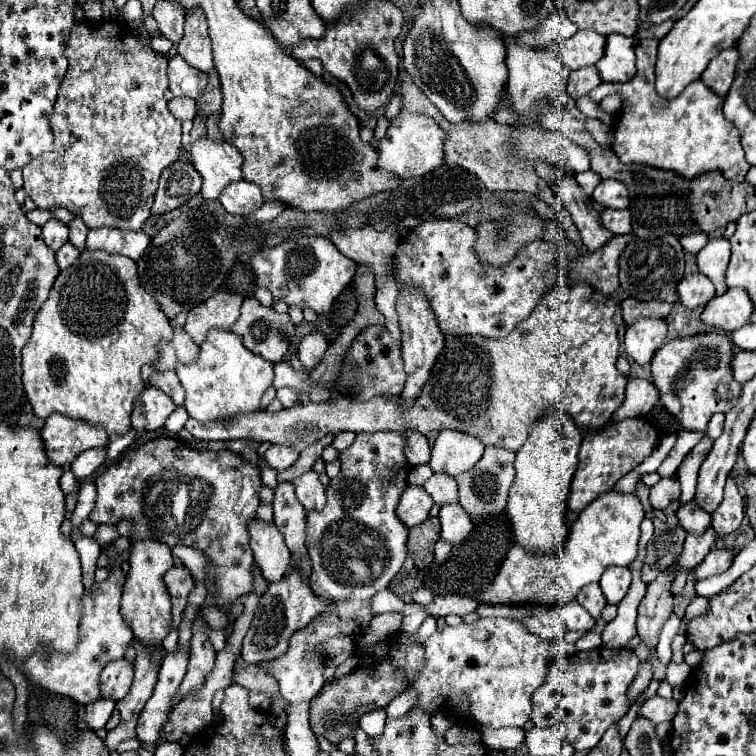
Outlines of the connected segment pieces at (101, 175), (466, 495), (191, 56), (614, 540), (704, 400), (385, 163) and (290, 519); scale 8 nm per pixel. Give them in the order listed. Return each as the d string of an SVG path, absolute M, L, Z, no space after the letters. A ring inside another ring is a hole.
M101 20L95 24L87 24L87 22L75 24L65 54L69 60L69 70L65 74L61 88L59 88L59 94L57 94L57 100L53 106L53 114L51 114L53 150L37 156L33 162L29 162L23 168L23 178L25 178L23 188L25 188L27 196L31 196L31 200L35 202L37 208L41 208L41 210L45 210L45 208L49 208L49 210L67 208L71 214L81 218L87 228L103 228L105 226L105 228L125 228L125 230L137 232L137 230L141 230L141 226L149 218L149 210L153 206L153 196L155 196L157 182L159 182L163 168L173 164L181 154L181 122L171 116L171 112L167 110L167 102L163 98L163 92L167 90L167 58L157 56L149 46L145 46L141 40L137 40L127 30L127 26L123 26L119 20L109 20L109 22Z
M487 446L483 458L465 474L459 474L457 486L459 486L459 504L465 508L465 512L471 518L489 518L493 514L499 514L507 506L507 494L515 478L515 468L513 468L515 452L497 448L497 446Z
M199 10L185 18L185 36L179 42L177 52L189 66L193 66L199 72L209 72L213 68L207 22Z
M605 492L597 500L593 500L579 518L571 524L571 534L563 554L557 560L557 570L553 572L553 556L535 556L523 550L521 546L513 546L495 576L493 584L477 594L477 602L487 604L567 604L575 600L577 592L591 582L599 582L601 574L609 566L629 566L639 552L639 536L641 536L641 520L643 508L635 494L619 494Z
M717 332L671 340L657 350L651 360L653 384L661 394L661 404L679 420L681 428L705 432L709 418L715 412L729 412L737 404L741 384L737 384L731 374L733 352L731 334Z
M401 112L391 122L385 138L379 140L377 166L385 172L397 174L399 178L423 176L443 164L443 144L445 144L445 132L437 126L433 118L411 114L411 112Z
M279 482L275 488L275 500L273 500L273 514L275 524L279 532L285 536L287 548L297 554L299 562L307 560L307 548L305 548L305 518L307 512L303 510L301 502L297 502L293 482Z

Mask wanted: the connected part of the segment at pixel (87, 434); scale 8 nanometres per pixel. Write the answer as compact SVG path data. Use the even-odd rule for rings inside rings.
M51 414L41 428L43 448L47 450L49 462L63 466L75 460L81 452L107 446L107 434L101 426L93 426L83 420L71 420L61 414Z

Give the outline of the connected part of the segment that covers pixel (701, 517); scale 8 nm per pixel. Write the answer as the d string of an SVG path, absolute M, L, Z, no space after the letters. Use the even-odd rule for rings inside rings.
M693 500L677 510L677 520L689 534L697 536L703 534L711 524L711 516L705 510L701 510Z

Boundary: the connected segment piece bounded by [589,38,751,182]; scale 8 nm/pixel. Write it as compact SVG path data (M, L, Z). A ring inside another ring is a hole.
M643 38L637 44L637 50L635 50L637 52L637 74L631 82L599 84L595 90L589 92L589 98L595 100L595 102L601 102L607 94L615 94L615 92L619 92L623 96L623 106L617 112L619 124L615 124L613 152L617 154L617 158L623 164L643 164L643 166L651 166L651 168L659 168L659 170L669 170L669 172L675 172L677 176L683 176L683 178L697 178L705 172L717 170L729 180L743 182L745 174L749 172L751 166L745 160L745 152L741 150L741 136L737 134L737 128L721 112L723 98L713 94L701 80L695 80L691 86L687 86L683 90L683 94L677 96L675 100L661 98L655 92L655 74L653 74L655 58L657 58L657 46L659 46L657 38Z

